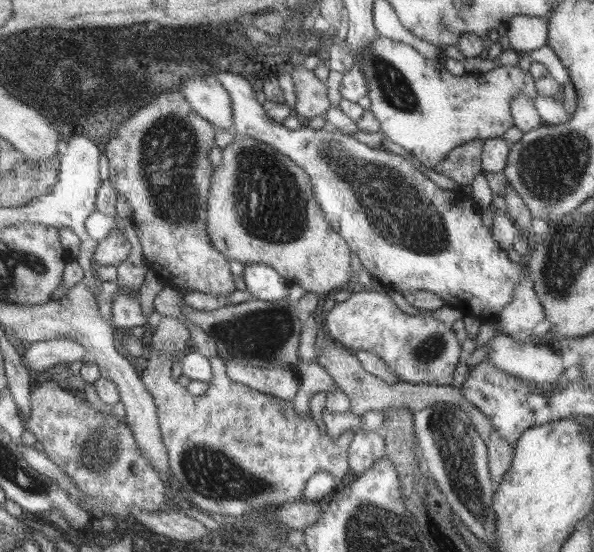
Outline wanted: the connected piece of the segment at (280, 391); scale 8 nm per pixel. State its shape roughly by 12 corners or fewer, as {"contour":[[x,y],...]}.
{"contour":[[226,360],[239,384],[293,400],[301,384],[289,366],[259,368]]}

